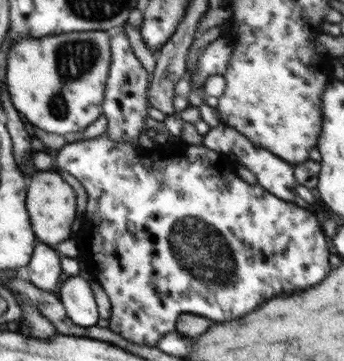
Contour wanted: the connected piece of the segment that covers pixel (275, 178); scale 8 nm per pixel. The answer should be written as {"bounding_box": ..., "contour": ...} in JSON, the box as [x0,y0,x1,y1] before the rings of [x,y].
{"bounding_box":[203,123,297,202],"contour":[[[220,123],[219,126],[210,127],[210,131],[204,135],[203,145],[215,152],[233,153],[237,158],[236,174],[244,182],[251,185],[259,184],[266,192],[277,196],[281,200],[293,202],[297,196],[295,185],[297,180],[294,176],[294,166],[285,162],[282,158],[274,155],[263,147],[255,146],[243,133],[237,132],[234,128]]]}

